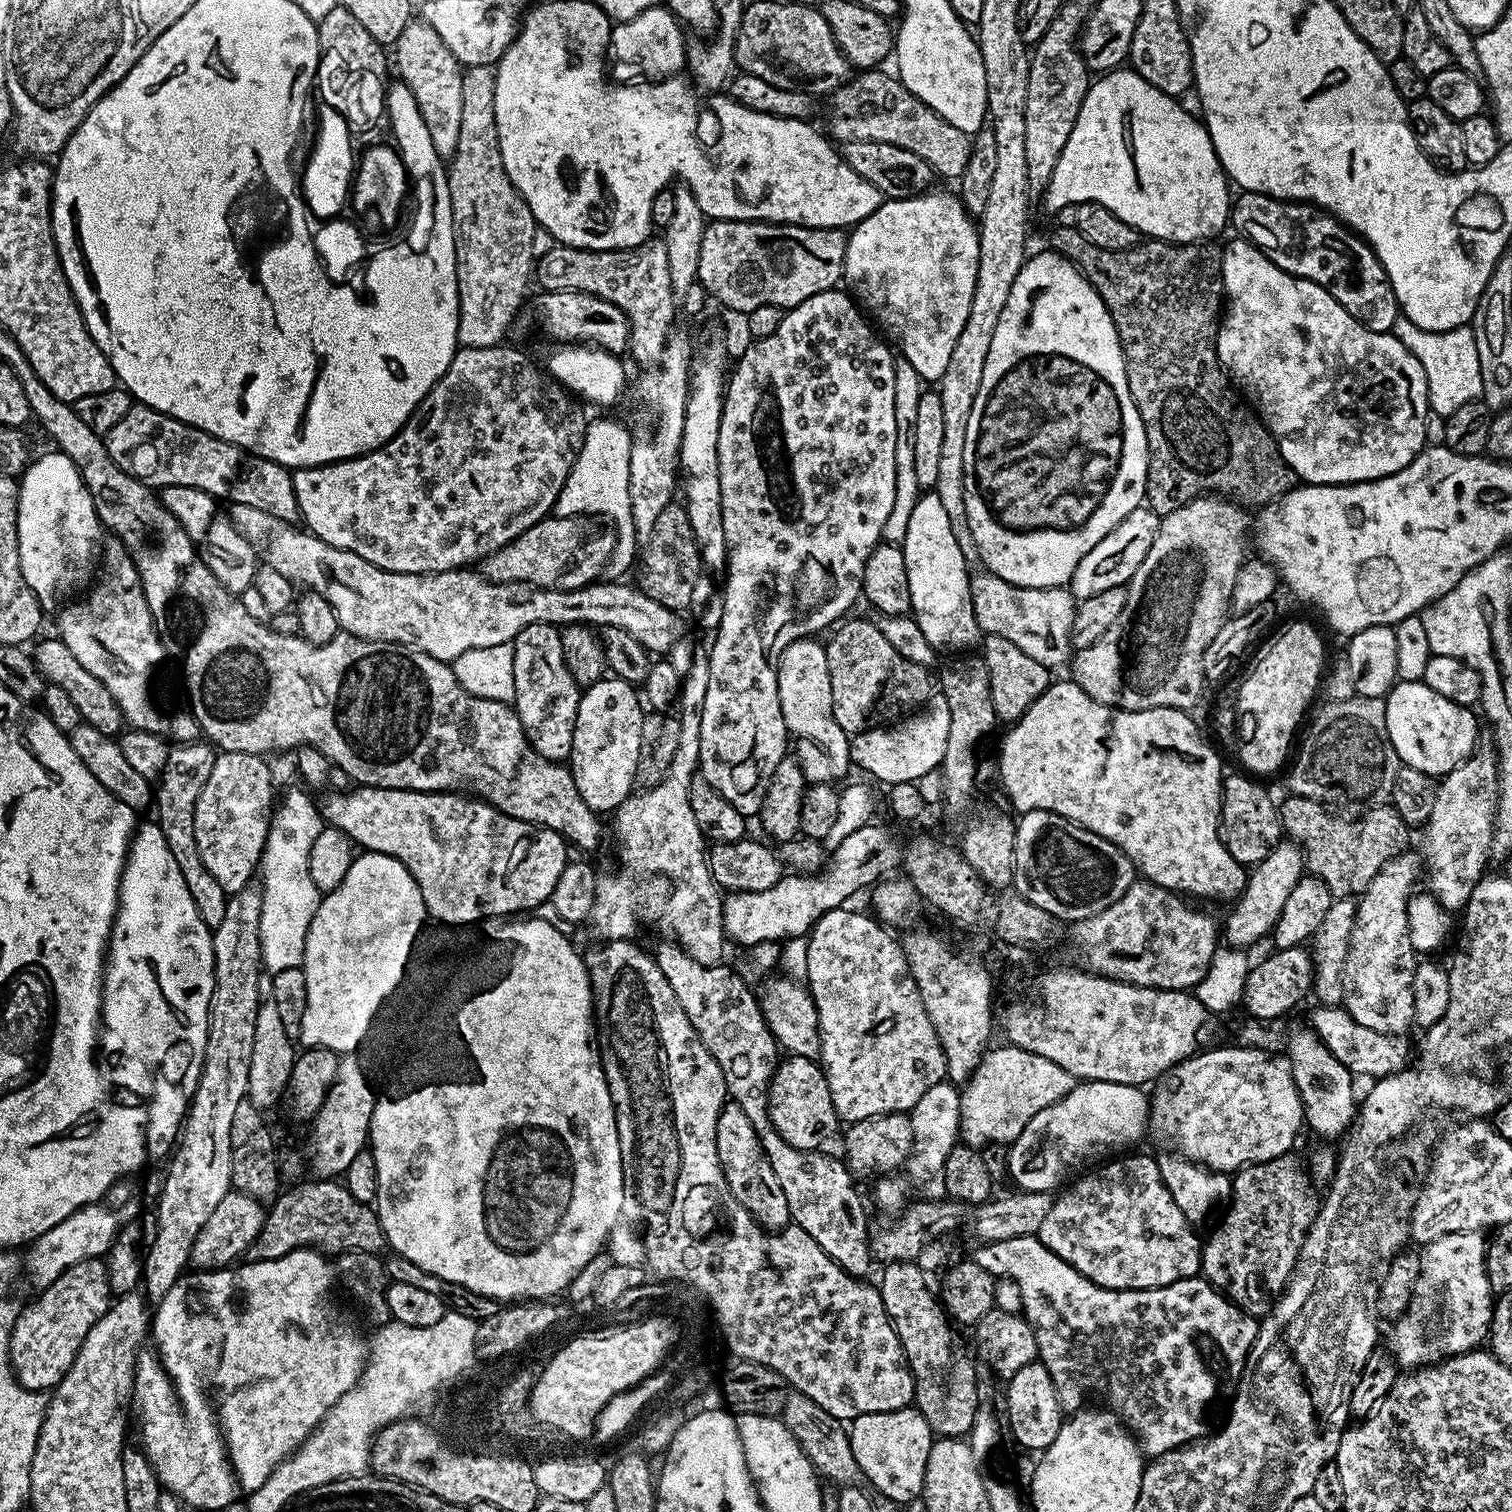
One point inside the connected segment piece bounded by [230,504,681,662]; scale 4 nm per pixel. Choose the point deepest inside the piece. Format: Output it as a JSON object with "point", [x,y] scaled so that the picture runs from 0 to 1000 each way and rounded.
{"point":[292,406]}

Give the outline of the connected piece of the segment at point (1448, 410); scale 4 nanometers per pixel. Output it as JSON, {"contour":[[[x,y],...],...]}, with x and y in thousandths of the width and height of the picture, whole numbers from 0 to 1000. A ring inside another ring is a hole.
{"contour":[[[931,209],[923,210],[920,220],[940,239],[940,245],[943,245],[943,255],[944,256],[944,269],[946,272],[957,276],[964,271],[964,269],[970,269],[970,266],[975,266],[980,263],[980,245],[978,243],[978,229],[975,226],[973,216],[960,217],[956,220],[946,220],[933,213]]]}

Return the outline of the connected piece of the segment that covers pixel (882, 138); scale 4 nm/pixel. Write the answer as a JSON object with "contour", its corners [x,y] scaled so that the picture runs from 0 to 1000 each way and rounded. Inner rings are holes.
{"contour":[[[571,46],[566,50],[559,53],[547,64],[546,87],[551,93],[577,93],[597,97],[597,99],[602,99],[602,102],[607,102],[607,104],[612,106],[620,117],[634,118],[638,114],[643,99],[642,89],[626,81],[625,78],[602,62],[592,50],[587,50],[585,46]]]}

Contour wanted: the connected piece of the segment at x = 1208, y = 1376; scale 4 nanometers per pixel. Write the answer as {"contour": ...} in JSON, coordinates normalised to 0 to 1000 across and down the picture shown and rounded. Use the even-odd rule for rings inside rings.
{"contour":[[[687,817],[679,819],[665,819],[665,821],[655,821],[654,823],[646,822],[646,826],[642,828],[642,833],[649,840],[652,840],[657,845],[667,844],[671,848],[673,848],[673,853],[676,853],[677,859],[677,870],[681,874],[684,880],[684,885],[687,885],[687,901],[692,903],[694,911],[698,917],[700,927],[704,935],[711,935],[718,931],[717,923],[728,923],[733,926],[732,931],[741,937],[747,947],[753,948],[753,954],[759,964],[764,964],[776,960],[777,958],[784,957],[789,954],[793,954],[800,949],[799,936],[802,934],[802,929],[804,929],[810,923],[812,924],[815,920],[816,916],[823,908],[823,901],[825,900],[825,894],[831,887],[832,873],[830,870],[826,870],[817,862],[815,862],[809,854],[804,854],[798,847],[796,845],[781,845],[776,849],[772,849],[768,852],[729,852],[724,849],[723,847],[719,847],[710,837],[708,837],[700,829],[694,827]]]}

